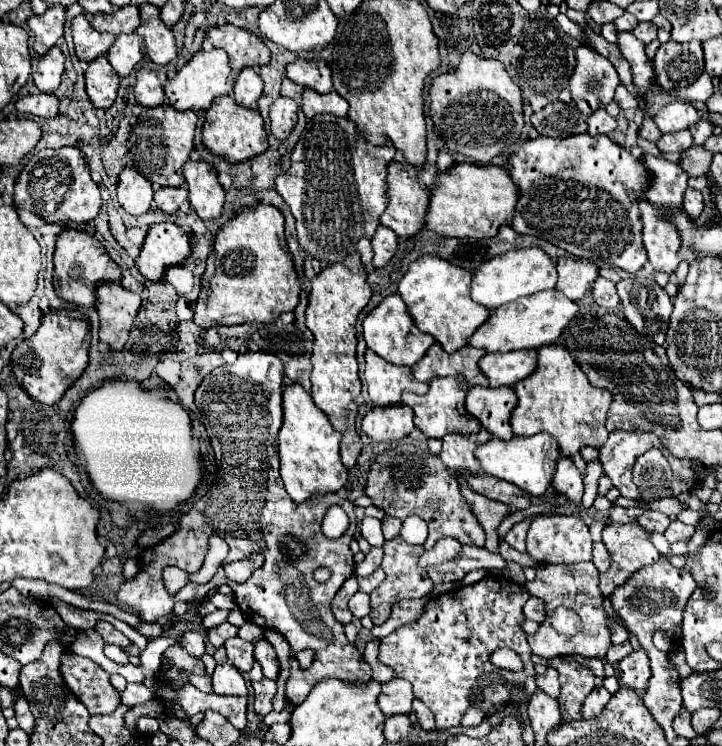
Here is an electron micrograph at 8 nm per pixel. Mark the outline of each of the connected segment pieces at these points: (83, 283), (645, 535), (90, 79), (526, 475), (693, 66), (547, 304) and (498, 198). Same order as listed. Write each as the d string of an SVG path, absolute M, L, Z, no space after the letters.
M66 229L56 241L54 251L54 289L58 297L82 307L94 307L96 287L104 281L118 281L120 267L110 259L104 245L90 233L78 229Z
M608 523L602 533L602 541L610 553L610 567L606 573L600 575L600 591L604 597L610 597L618 585L622 585L632 573L636 573L640 567L656 563L660 559L658 549L650 541L650 531L644 529L640 523Z
M100 55L94 61L90 61L84 77L86 77L86 93L94 103L94 107L108 109L116 99L118 81L120 81L118 73L112 69L108 59Z
M538 433L534 437L512 437L510 441L490 439L488 443L478 445L474 455L480 461L484 473L514 483L532 497L542 497L546 493L546 489L552 483L552 475L556 471L556 459L560 457L554 439L546 433Z
M700 41L662 43L654 57L654 69L662 87L692 85L704 71L704 53Z
M548 289L542 293L534 293L512 303L506 303L492 311L488 321L478 327L478 331L468 339L468 345L480 347L488 353L508 353L518 349L538 349L544 345L556 343L566 325L578 315L576 301L562 295L558 289Z
M456 163L446 173L438 173L434 177L430 205L426 211L426 227L442 237L494 237L500 225L510 223L516 201L518 189L504 167Z

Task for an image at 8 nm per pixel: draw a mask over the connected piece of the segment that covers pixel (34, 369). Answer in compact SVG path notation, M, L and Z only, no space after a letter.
M60 309L42 317L38 331L12 351L12 373L20 387L36 401L54 405L88 365L90 325L76 309Z

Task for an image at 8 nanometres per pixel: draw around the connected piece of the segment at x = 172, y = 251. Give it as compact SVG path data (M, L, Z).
M166 221L166 223L154 223L148 229L148 235L144 239L142 251L140 251L138 259L136 259L136 267L138 267L138 271L146 279L160 281L166 267L170 267L170 265L182 265L188 257L190 257L190 239L188 239L188 235L176 223L170 223L170 221Z

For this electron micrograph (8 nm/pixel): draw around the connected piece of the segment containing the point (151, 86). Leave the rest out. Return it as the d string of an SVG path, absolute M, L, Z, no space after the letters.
M140 69L136 73L136 85L134 85L134 95L136 95L136 101L144 107L158 107L160 103L166 101L164 97L164 91L162 91L162 85L156 77L156 73L152 69Z

